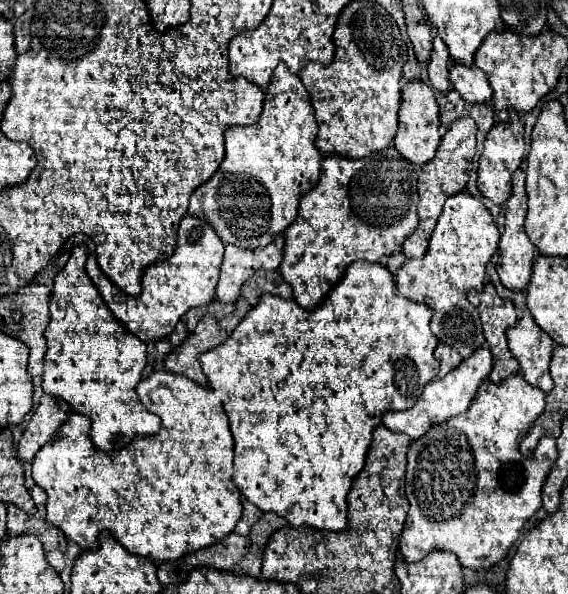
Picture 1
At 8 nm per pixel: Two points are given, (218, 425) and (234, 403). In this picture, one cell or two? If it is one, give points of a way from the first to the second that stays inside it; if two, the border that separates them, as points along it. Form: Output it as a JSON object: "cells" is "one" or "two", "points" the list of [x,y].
{"cells":"two","points":[[208,386],[221,398],[229,420],[229,427],[234,439],[232,480],[237,489],[242,493],[242,498]]}

